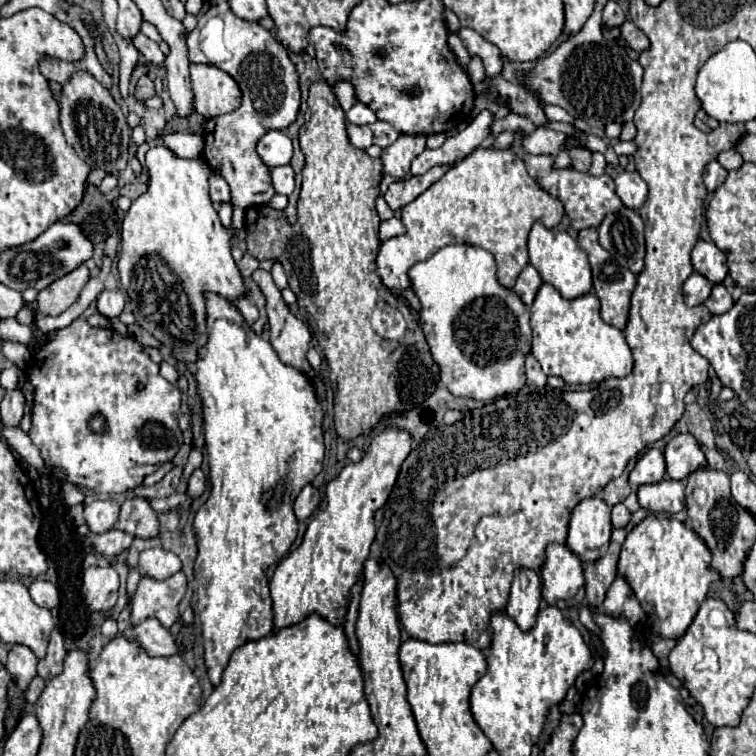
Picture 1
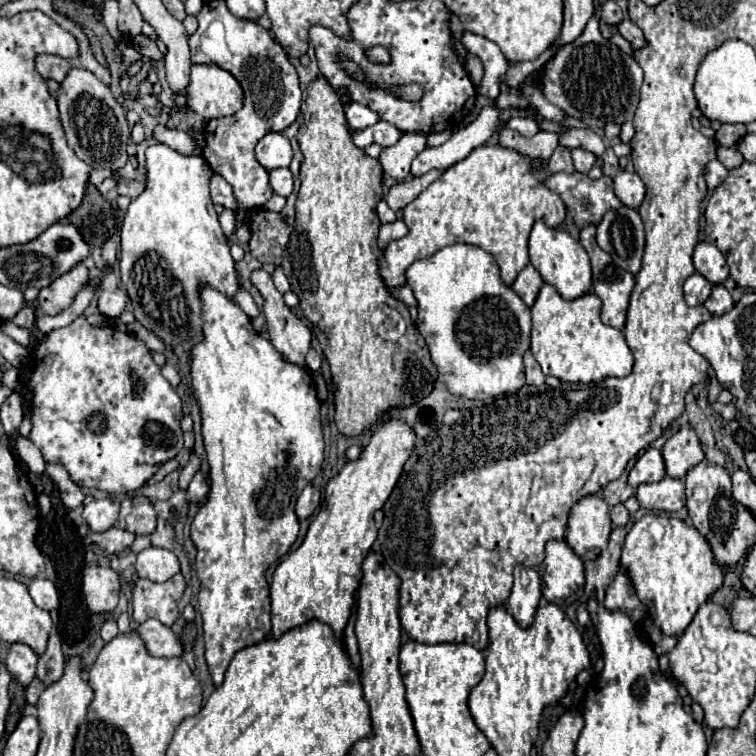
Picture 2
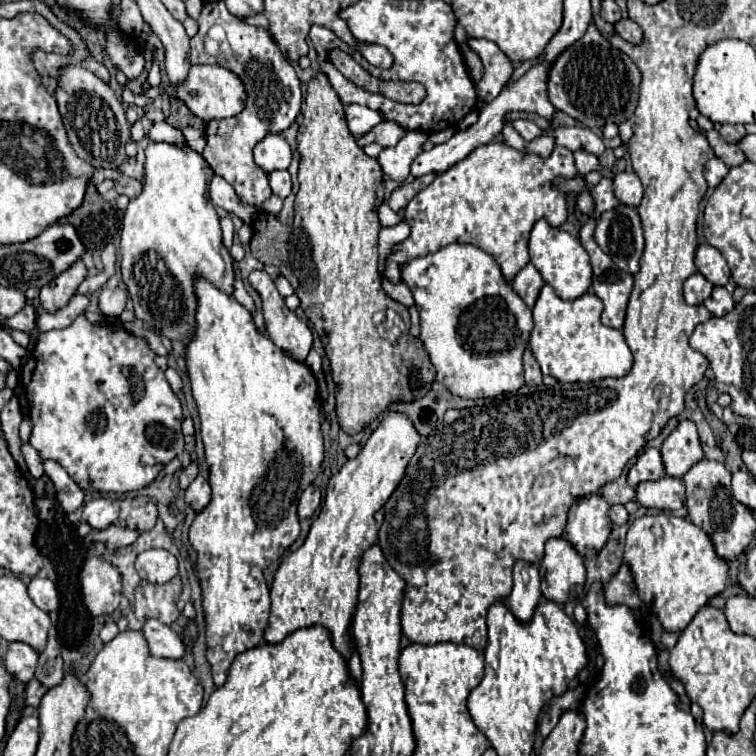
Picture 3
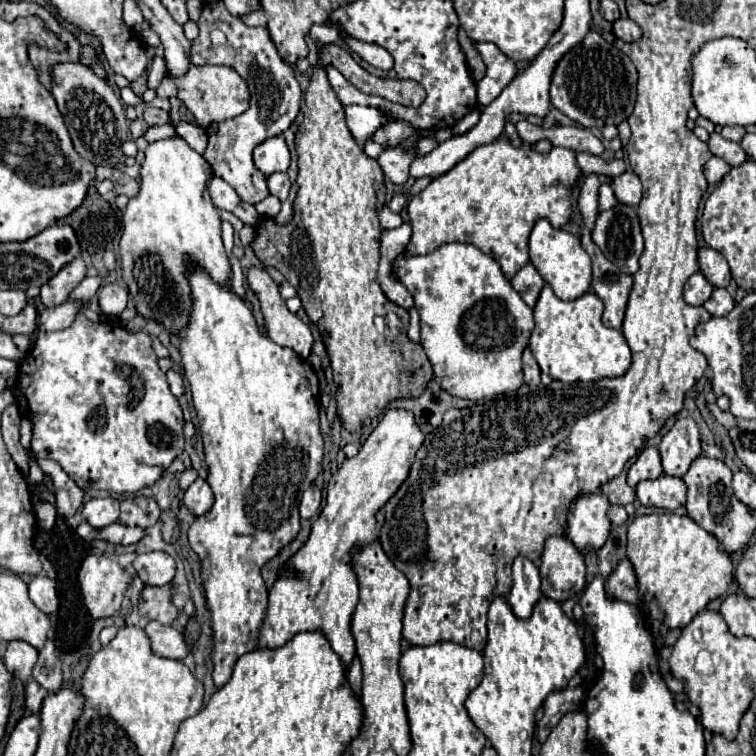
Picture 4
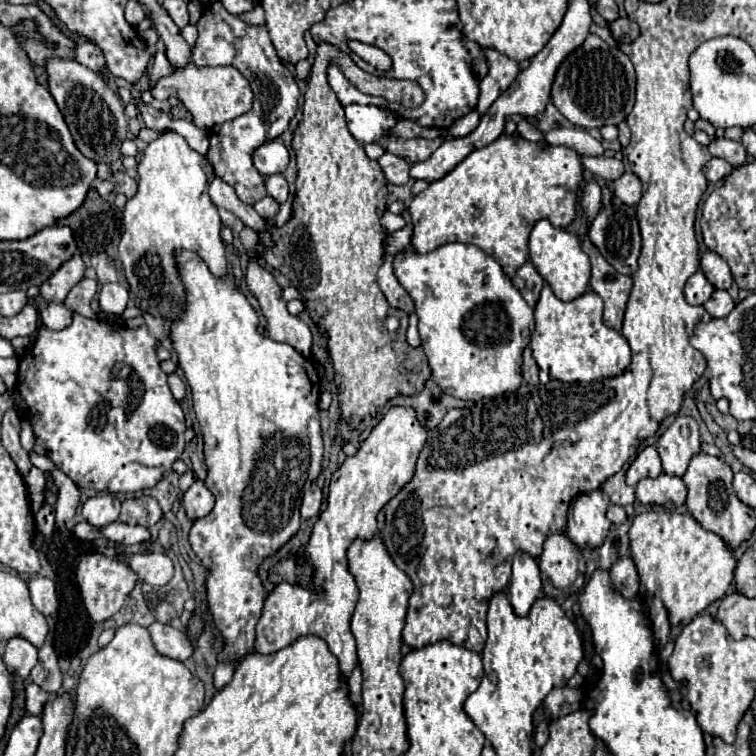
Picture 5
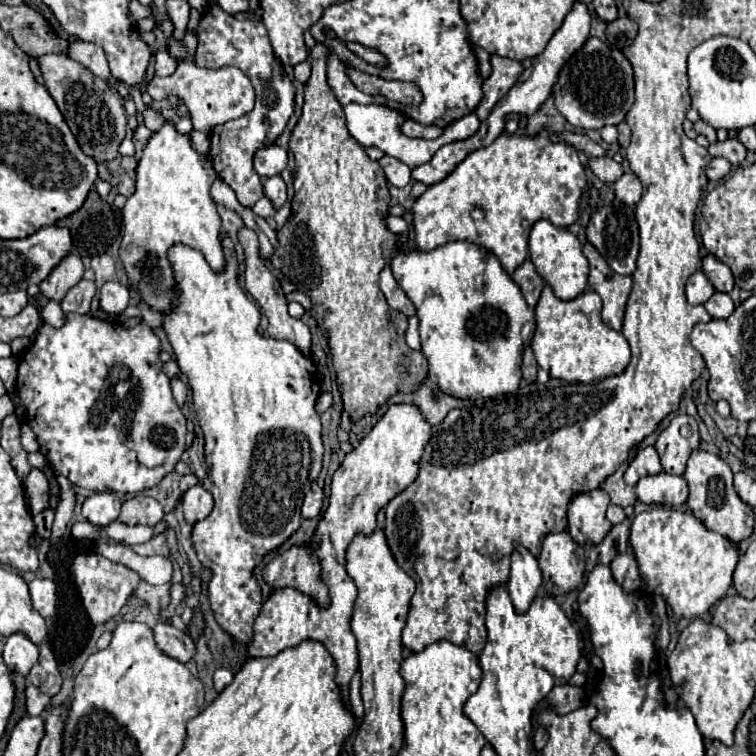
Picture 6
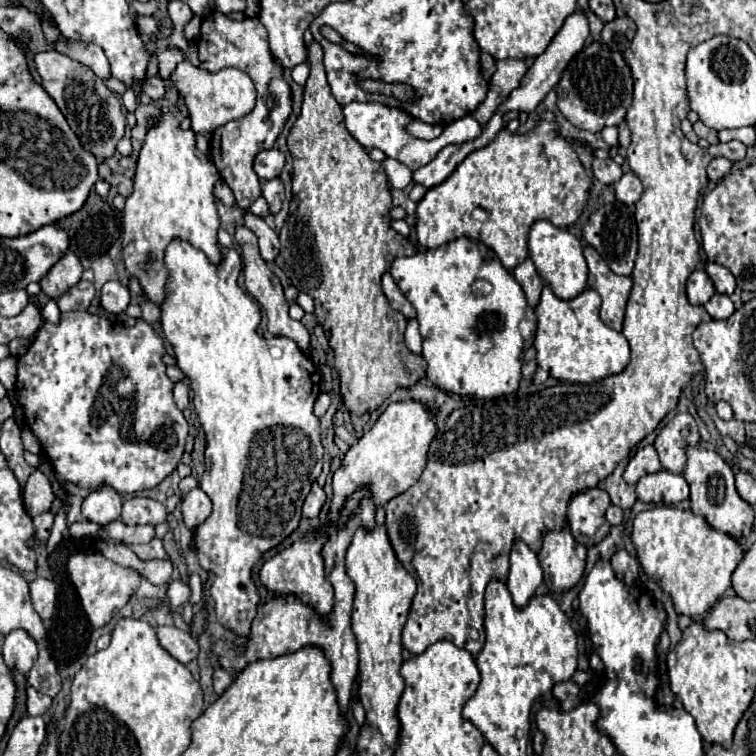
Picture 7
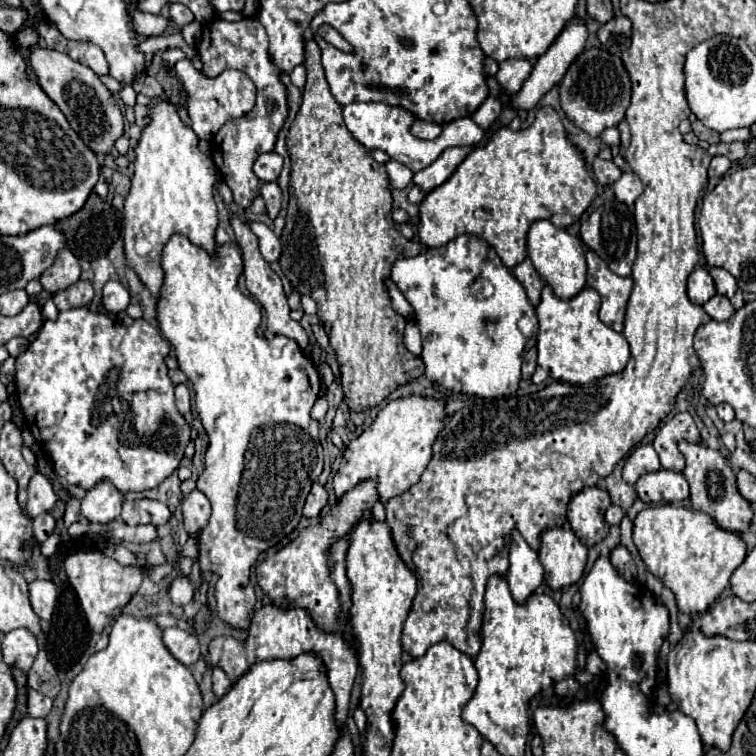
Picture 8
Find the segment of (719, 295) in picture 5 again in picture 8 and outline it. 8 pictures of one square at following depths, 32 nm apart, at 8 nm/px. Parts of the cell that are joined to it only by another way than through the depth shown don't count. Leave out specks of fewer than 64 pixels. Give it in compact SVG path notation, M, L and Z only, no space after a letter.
M720 294L712 296L712 298L704 304L704 310L708 312L710 318L714 318L714 320L718 320L718 322L728 320L728 318L734 314L734 308L732 308L730 300L728 300L726 296L720 296Z

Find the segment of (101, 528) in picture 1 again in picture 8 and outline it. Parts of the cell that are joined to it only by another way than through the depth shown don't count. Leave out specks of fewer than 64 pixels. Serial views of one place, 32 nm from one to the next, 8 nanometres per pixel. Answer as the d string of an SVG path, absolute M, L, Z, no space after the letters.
M102 480L86 492L86 496L80 502L80 512L90 522L106 524L120 516L122 502L124 498L118 492L118 488L110 480Z

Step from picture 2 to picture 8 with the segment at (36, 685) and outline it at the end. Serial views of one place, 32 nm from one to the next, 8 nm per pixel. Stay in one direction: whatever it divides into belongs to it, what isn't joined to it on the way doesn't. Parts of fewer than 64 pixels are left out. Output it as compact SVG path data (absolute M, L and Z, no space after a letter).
M28 690L28 714L32 718L44 718L52 710L52 698L42 696L36 690Z

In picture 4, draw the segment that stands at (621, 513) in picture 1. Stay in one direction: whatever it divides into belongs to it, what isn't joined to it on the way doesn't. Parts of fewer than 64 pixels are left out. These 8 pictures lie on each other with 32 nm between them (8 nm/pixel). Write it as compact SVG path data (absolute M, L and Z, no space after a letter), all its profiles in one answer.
M610 506L610 510L608 510L608 518L610 518L616 526L620 526L620 524L624 524L624 522L628 520L628 514L626 514L624 506Z

